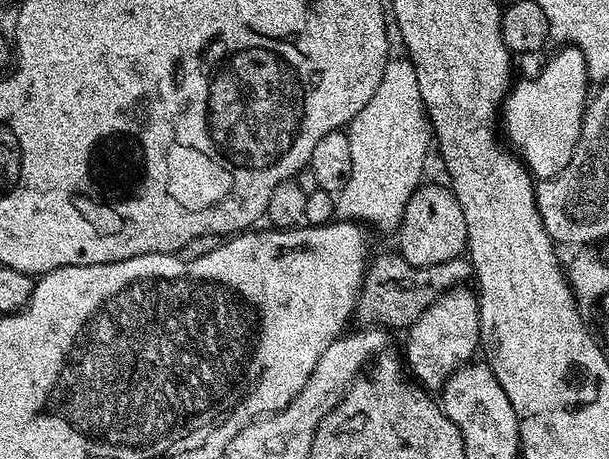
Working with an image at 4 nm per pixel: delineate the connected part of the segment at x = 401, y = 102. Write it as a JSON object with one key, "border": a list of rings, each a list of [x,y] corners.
{"border":[[[392,59],[387,63],[376,95],[372,95],[368,107],[350,121],[348,144],[352,150],[352,175],[344,191],[336,197],[336,213],[341,220],[375,225],[380,232],[390,234],[401,223],[408,199],[412,199],[414,190],[423,184],[426,152],[432,149],[430,118],[420,99],[416,71],[409,59],[401,60]]]}

